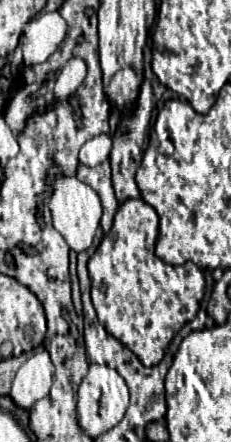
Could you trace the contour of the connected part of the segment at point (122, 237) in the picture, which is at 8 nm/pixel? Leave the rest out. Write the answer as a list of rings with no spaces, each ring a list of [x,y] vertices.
[[[142,198],[126,200],[120,204],[114,224],[110,232],[102,238],[100,246],[92,254],[88,262],[88,272],[92,280],[94,290],[94,308],[98,314],[98,320],[104,324],[104,328],[118,338],[124,346],[128,346],[144,366],[154,366],[164,358],[164,352],[174,338],[174,334],[190,322],[200,306],[200,300],[204,296],[204,274],[202,270],[186,262],[182,266],[166,266],[160,258],[154,256],[154,238],[158,236],[158,214],[152,206],[148,206]]]

